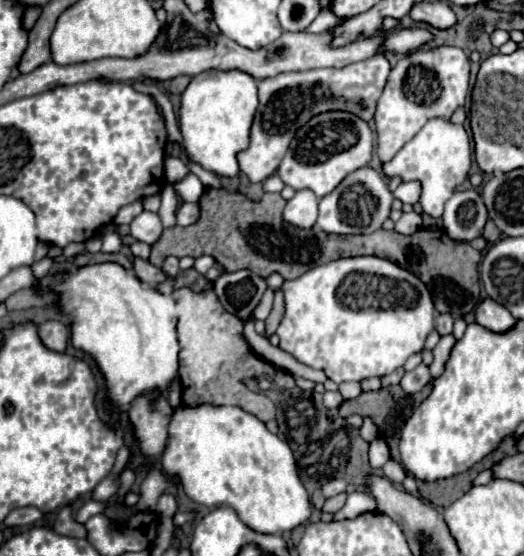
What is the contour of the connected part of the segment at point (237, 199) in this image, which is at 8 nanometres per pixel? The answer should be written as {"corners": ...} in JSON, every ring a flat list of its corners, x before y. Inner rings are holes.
{"corners":[[208,187,198,201,200,219,190,227,164,229,162,237,152,245,150,263,160,267,166,257,200,257,204,253,212,255,226,271,250,269,258,275,280,273,284,279,296,279,312,267,324,265,340,257,376,255,388,259,402,269,414,273,430,289,436,311,466,317,480,303,480,279,478,263,482,253,472,249,468,243,450,241,442,231,420,229,414,235,400,235,396,231,378,229,370,235,328,235,320,229,300,229,284,221,282,211,286,201,280,193,266,193,262,201,250,201,244,193,212,189]]}

